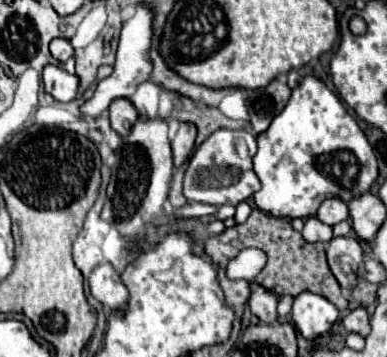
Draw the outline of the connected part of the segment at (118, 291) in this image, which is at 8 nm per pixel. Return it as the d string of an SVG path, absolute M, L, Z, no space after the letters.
M108 262L100 264L98 268L94 268L94 272L90 272L88 286L90 294L110 310L122 310L128 302L128 290L120 282L118 272Z

